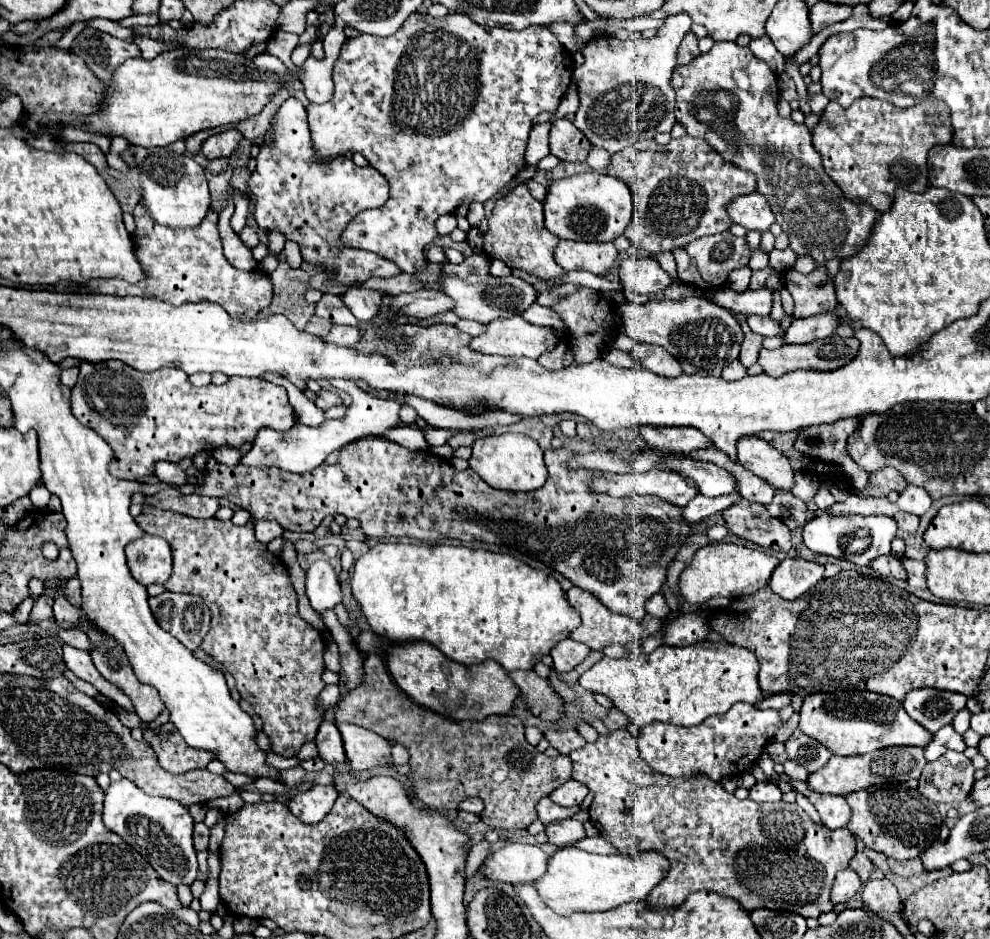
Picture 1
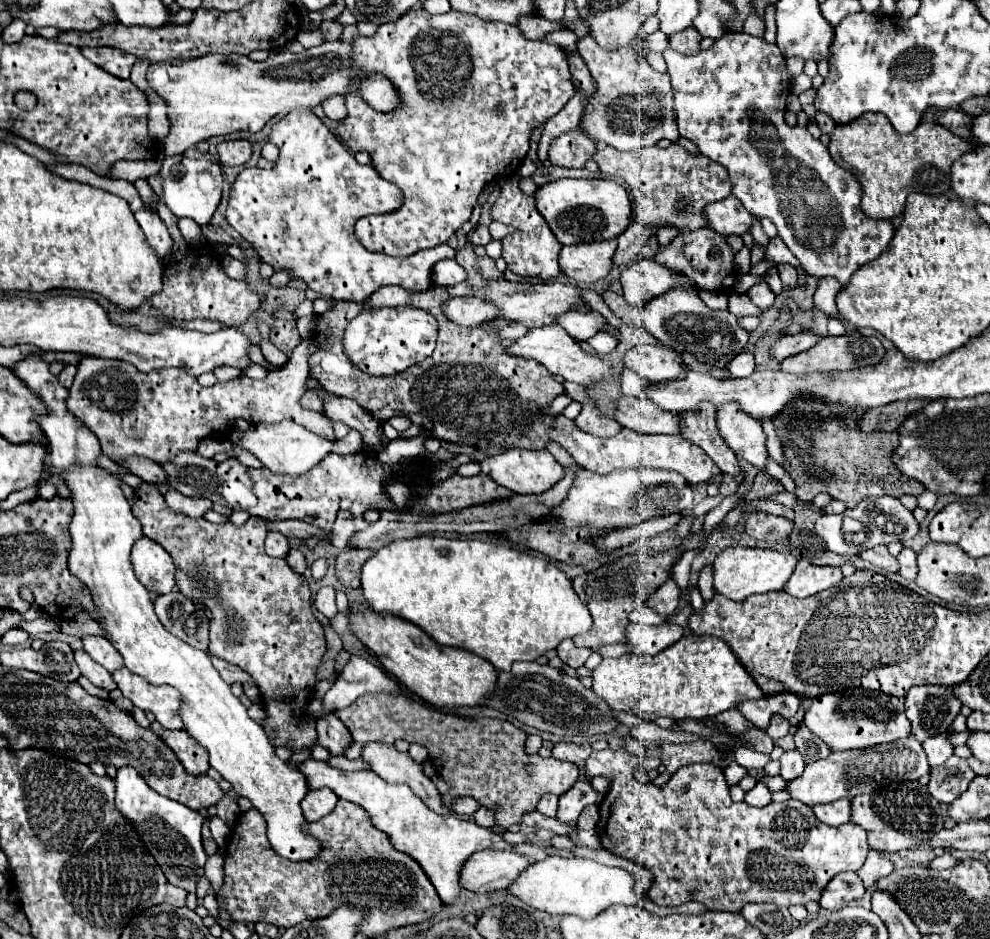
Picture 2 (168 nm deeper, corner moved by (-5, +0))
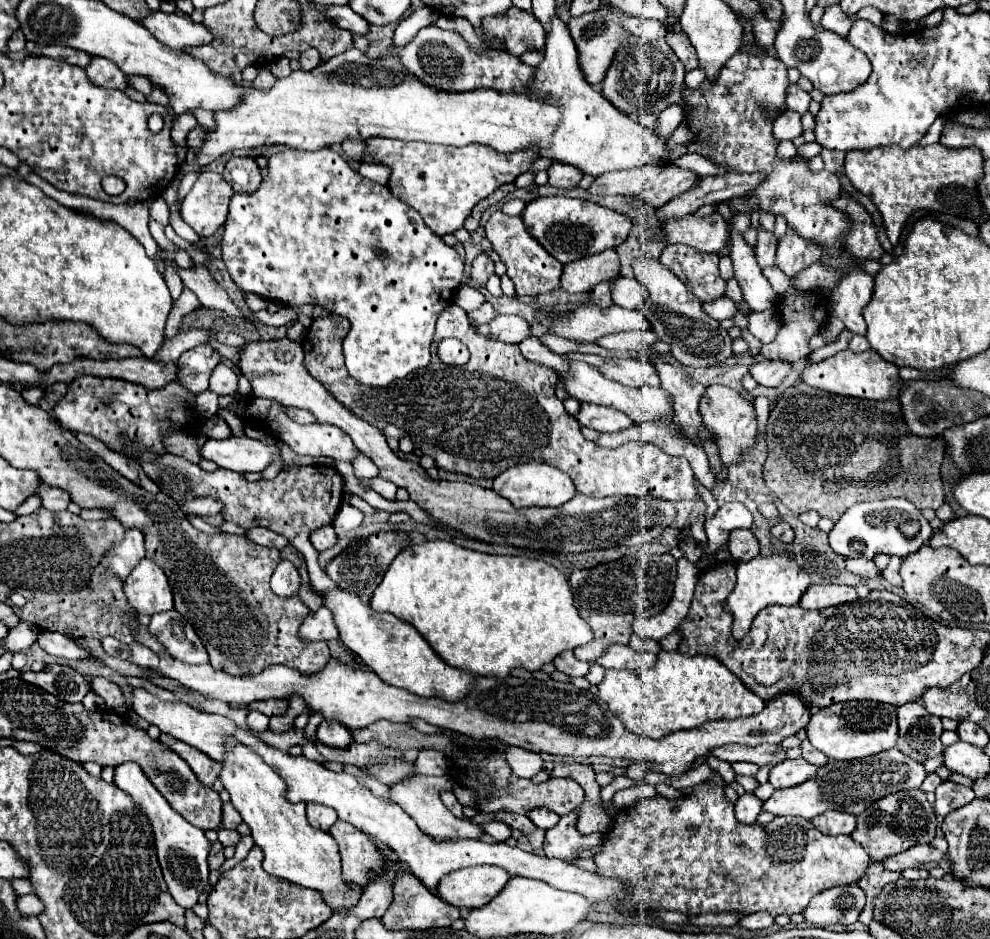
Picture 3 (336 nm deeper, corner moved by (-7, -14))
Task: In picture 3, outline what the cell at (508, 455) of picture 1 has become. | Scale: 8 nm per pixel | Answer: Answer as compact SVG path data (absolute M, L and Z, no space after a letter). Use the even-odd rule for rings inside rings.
M529 462L529 464L519 464L513 468L507 468L493 480L493 490L507 498L515 508L529 508L529 506L563 506L571 496L577 492L571 478L547 464L539 462Z

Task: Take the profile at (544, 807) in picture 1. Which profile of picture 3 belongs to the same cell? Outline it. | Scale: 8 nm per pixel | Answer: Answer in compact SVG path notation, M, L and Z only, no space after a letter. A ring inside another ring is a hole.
M539 808L539 810L531 812L529 818L533 820L533 824L537 828L543 828L543 830L549 830L559 822L559 816L555 812L551 812L551 810L545 810L545 808Z

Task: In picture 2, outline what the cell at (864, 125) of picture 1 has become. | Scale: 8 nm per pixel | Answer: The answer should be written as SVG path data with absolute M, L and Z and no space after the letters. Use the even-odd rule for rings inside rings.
M863 114L861 118L837 126L831 134L831 144L829 152L831 158L845 170L851 170L857 174L861 186L863 186L863 200L861 200L861 210L869 214L875 220L893 220L897 218L903 208L905 200L911 192L921 192L929 196L939 196L949 192L949 170L951 164L965 152L973 150L969 140L957 138L953 132L949 132L945 126L935 124L929 116L921 120L921 124L911 132L911 134L897 134L889 120L883 114Z

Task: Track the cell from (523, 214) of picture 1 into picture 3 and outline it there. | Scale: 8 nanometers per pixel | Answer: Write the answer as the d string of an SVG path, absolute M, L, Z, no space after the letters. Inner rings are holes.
M501 210L493 212L485 224L485 234L493 244L495 252L501 256L501 262L507 266L507 276L513 280L517 296L537 296L543 292L553 292L559 288L563 264L555 260L527 230L521 216L509 216Z

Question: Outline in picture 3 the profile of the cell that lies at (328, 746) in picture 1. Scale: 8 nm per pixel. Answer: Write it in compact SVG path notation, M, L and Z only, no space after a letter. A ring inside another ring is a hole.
M323 720L317 728L317 740L331 746L331 748L337 748L337 750L343 750L347 748L353 738L351 738L351 732L347 726L341 726L337 722L329 722L329 720Z

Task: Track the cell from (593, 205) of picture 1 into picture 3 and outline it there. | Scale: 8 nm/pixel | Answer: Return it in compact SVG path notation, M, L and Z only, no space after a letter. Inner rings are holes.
M569 196L537 198L525 206L521 216L529 232L539 240L539 244L563 264L593 256L607 248L617 248L627 240L633 226L627 214L615 212L595 202Z

